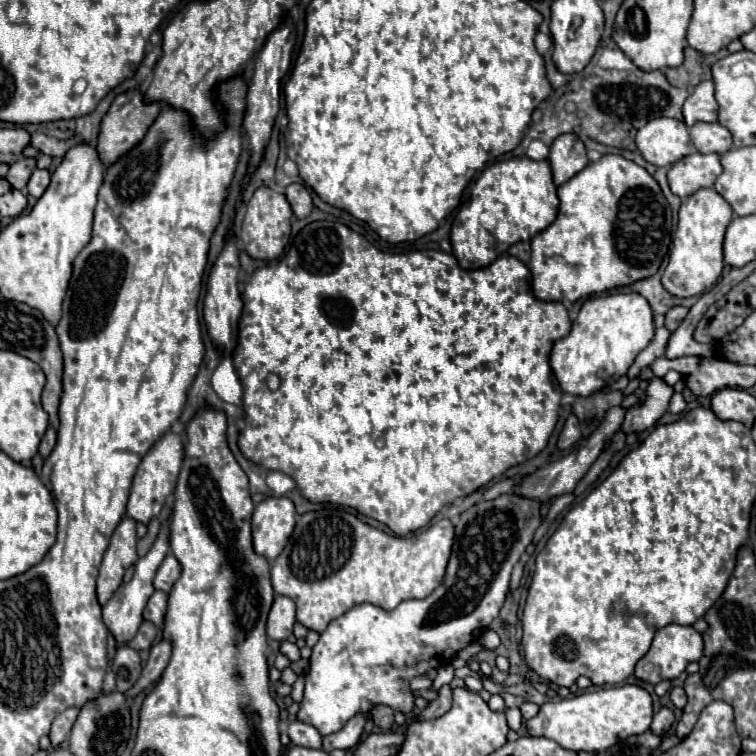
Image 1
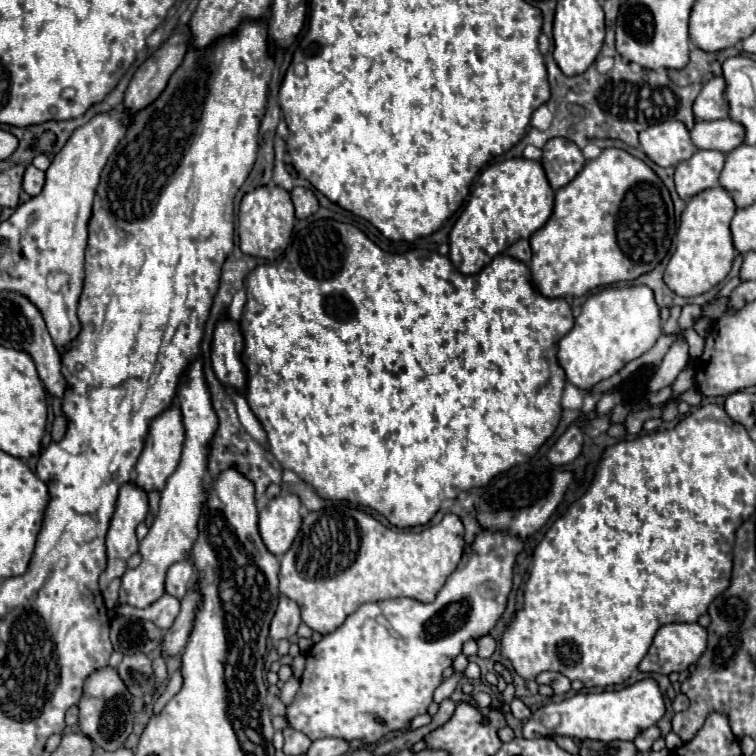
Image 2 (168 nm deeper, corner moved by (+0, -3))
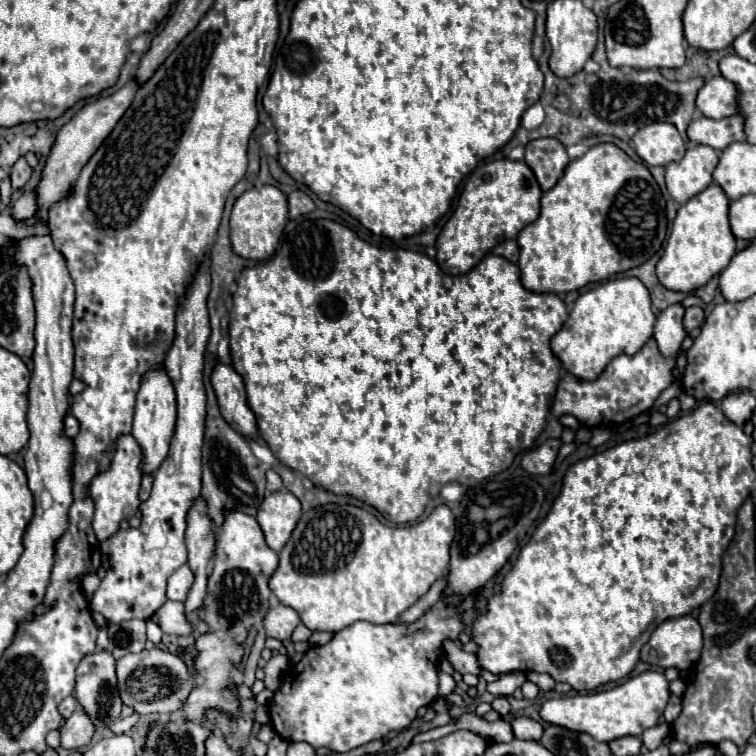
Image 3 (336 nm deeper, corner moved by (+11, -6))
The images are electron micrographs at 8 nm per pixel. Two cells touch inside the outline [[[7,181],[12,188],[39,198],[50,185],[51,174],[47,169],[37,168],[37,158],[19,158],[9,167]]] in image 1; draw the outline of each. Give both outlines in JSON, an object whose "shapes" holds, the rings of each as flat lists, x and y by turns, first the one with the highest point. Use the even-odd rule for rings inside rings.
{"shapes":[[[21,156,9,167,7,181,12,188,27,194,27,184,34,169,37,169,37,158]],[[34,169,27,184,27,194,34,198,39,198,46,191,48,185,50,185,50,181,51,174,47,169]]]}

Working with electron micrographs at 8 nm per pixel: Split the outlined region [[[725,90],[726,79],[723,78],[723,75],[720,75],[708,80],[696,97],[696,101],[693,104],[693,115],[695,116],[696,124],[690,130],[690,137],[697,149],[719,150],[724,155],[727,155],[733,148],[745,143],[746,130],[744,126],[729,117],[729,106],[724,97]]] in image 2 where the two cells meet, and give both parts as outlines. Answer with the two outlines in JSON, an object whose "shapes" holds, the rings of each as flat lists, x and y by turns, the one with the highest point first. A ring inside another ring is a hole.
{"shapes":[[[723,75,711,78,703,85,693,104,693,115,697,120,721,120,729,118,729,106,724,97,726,79]],[[730,117,721,120,697,120,690,130,692,143,697,149,719,150,724,155,745,143,745,134,744,126]]]}

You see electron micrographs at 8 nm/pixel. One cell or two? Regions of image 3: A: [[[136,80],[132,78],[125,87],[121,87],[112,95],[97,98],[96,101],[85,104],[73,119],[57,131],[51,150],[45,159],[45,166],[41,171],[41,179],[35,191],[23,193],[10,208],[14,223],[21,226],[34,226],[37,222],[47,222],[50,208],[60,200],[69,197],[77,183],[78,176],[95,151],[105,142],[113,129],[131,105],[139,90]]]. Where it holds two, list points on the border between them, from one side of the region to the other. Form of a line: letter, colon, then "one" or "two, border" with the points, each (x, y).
A: two, border (35, 191), (35, 198), (38, 201), (35, 215), (23, 220), (14, 220)

